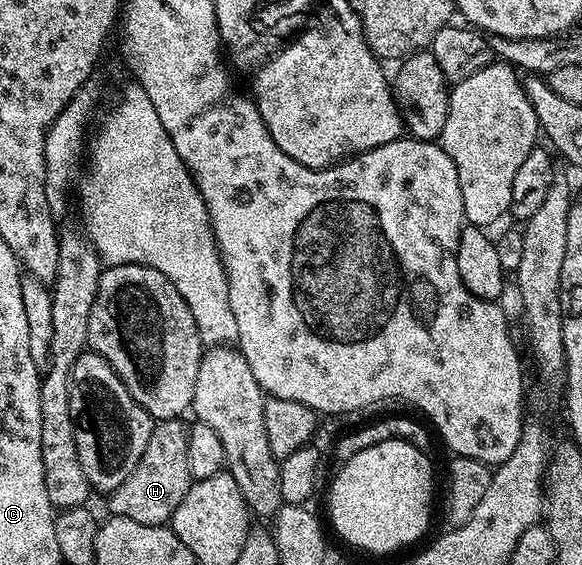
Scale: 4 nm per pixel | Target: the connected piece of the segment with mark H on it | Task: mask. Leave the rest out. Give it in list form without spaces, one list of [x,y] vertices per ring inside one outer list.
[[[165,418],[152,425],[149,444],[145,444],[137,468],[133,468],[123,483],[117,484],[117,488],[106,495],[105,502],[114,517],[137,520],[137,524],[150,526],[170,523],[173,512],[177,512],[177,504],[185,500],[185,492],[189,492],[193,481],[189,472],[188,429],[188,423],[179,418]]]

